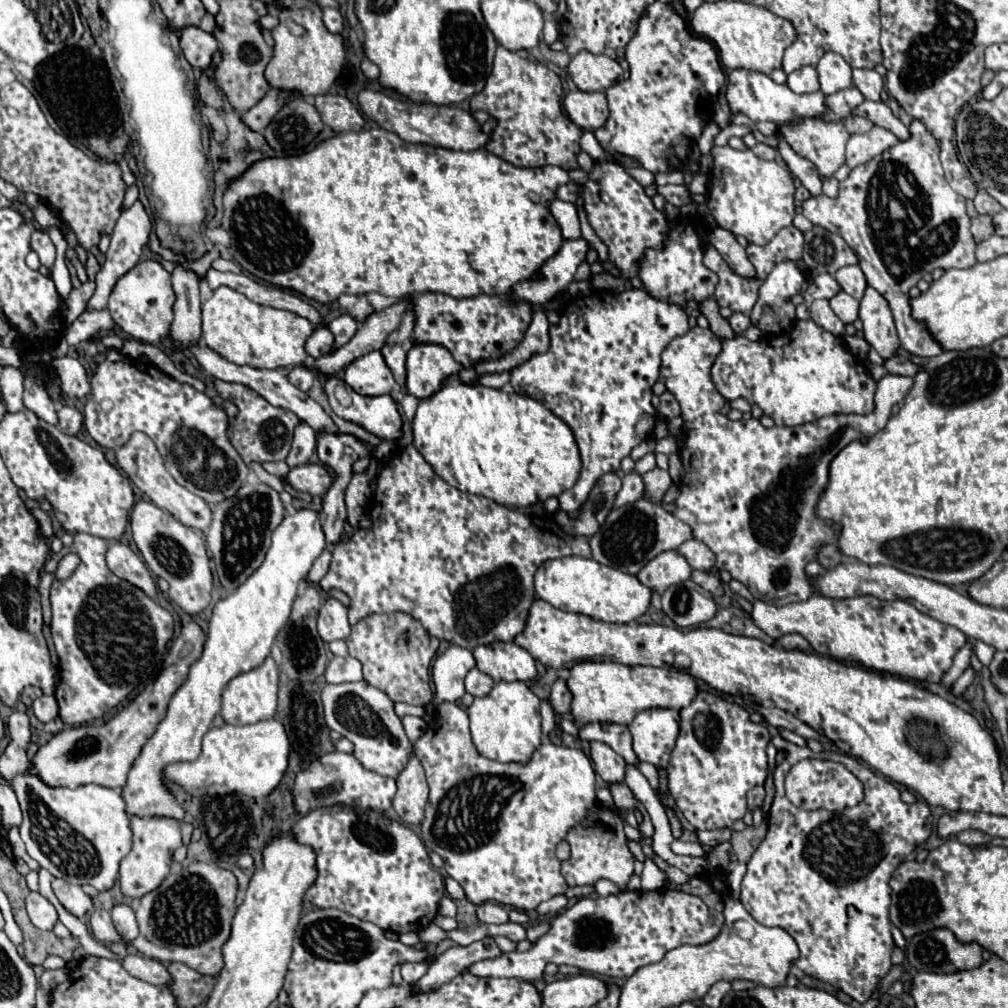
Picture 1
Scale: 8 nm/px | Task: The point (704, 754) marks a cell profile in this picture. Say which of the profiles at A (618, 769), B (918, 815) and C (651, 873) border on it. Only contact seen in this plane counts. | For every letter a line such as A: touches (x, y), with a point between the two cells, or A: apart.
A: apart
B: touches (767, 755)
C: apart

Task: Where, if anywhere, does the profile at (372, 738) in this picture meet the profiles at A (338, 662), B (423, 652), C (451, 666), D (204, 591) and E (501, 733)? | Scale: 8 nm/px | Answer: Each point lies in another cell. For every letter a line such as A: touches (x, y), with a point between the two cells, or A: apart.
A: touches (343, 682)
B: touches (380, 689)
C: apart
D: apart
E: apart

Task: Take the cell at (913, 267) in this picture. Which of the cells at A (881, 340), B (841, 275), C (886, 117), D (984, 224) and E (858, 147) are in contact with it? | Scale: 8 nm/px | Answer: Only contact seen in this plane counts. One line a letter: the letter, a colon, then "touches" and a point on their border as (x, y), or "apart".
A: touches (890, 311)
B: touches (863, 273)
C: touches (909, 137)
D: touches (970, 231)
E: touches (874, 156)

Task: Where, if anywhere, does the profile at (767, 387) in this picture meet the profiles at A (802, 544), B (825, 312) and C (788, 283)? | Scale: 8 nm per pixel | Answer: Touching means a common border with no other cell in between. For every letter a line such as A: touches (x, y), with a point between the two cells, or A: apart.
A: touches (835, 413)
B: touches (824, 328)
C: touches (782, 332)

